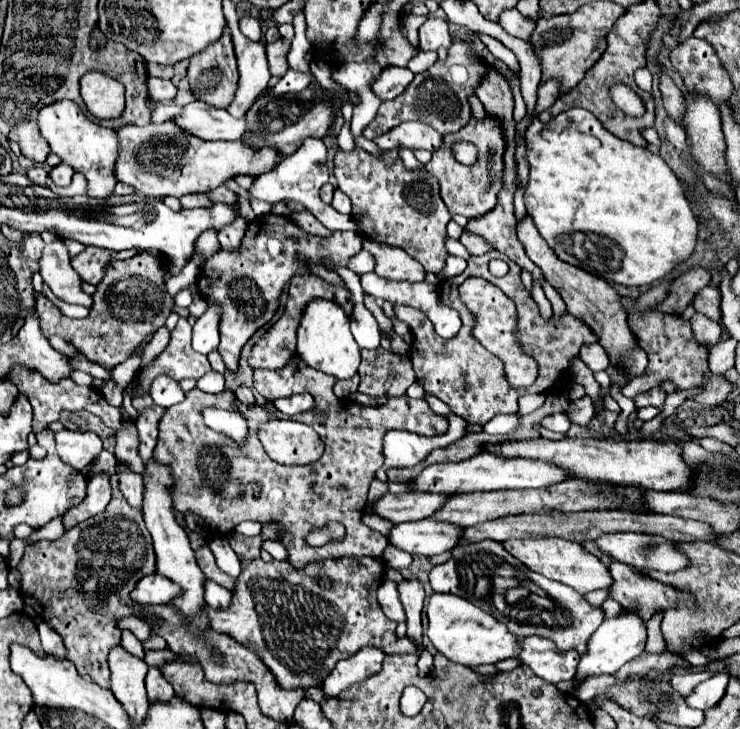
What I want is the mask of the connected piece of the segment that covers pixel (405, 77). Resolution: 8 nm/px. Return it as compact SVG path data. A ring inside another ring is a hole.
M386 67L380 77L374 81L372 89L374 93L386 101L386 99L394 99L396 95L400 95L404 91L404 87L412 81L414 73L406 67Z

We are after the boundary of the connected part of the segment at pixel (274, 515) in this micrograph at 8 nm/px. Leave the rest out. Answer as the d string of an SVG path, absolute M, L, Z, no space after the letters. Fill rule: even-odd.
M198 389L188 391L188 393L186 393L186 399L184 399L182 403L178 403L178 405L168 407L166 413L164 413L164 417L160 419L160 435L158 435L158 443L156 443L156 449L154 449L154 455L152 455L152 457L154 457L154 461L172 467L170 471L172 471L172 477L174 477L174 487L172 487L170 495L172 495L174 507L176 507L180 513L192 511L192 513L202 515L202 517L206 519L206 523L210 525L210 529L212 529L212 531L218 531L218 533L230 533L230 531L232 531L238 523L242 523L242 521L258 521L260 525L278 523L278 527L280 527L280 531L282 531L280 543L286 547L286 551L288 551L288 559L286 559L286 561L288 561L292 567L306 567L306 565L310 565L310 563L320 563L320 561L326 561L326 559L340 559L340 557L346 557L346 555L360 555L360 557L362 557L362 555L382 555L382 553L384 553L384 549L386 549L384 535L380 535L378 531L372 531L372 529L368 529L366 525L360 523L360 517L362 517L362 513L364 513L364 509L366 509L364 501L366 501L368 485L370 485L370 481L374 479L376 471L380 469L380 445L364 445L364 429L366 429L366 427L384 433L384 431L386 431L386 425L398 425L398 429L408 429L408 431L414 431L414 433L418 433L418 435L428 435L428 437L432 437L432 435L442 435L442 433L448 431L448 419L442 417L442 415L436 415L436 413L428 407L428 403L426 403L424 399L412 399L412 397L408 397L408 395L400 395L400 397L392 397L390 401L386 401L386 403L380 405L380 407L362 407L362 405L350 401L350 399L338 399L338 397L332 395L332 397L326 397L326 399L316 399L316 411L312 411L312 413L302 413L302 415L294 417L294 419L298 419L298 421L302 421L302 423L306 423L306 425L312 425L312 427L318 431L320 439L326 443L324 455L322 455L316 463L302 465L302 467L288 467L288 465L280 465L280 463L272 461L272 459L266 455L266 451L264 451L264 447L262 447L262 443L260 443L260 439L258 439L258 431L252 429L252 415L258 415L258 413L252 413L252 409L244 413L244 417L248 417L248 421L250 421L250 437L248 437L248 445L246 445L246 447L238 447L238 445L236 445L232 439L228 439L226 435L216 433L216 431L212 431L212 429L208 429L208 427L204 425L202 415L200 415L200 409L202 409L202 407L208 407L208 405L210 405L210 407L220 407L220 409L232 409L232 401L234 401L234 393L232 393L232 391L222 391L222 393L218 393L218 395L202 393L202 391L198 391ZM238 483L244 483L244 495L240 495ZM330 521L340 521L340 523L344 523L344 527L346 527L344 539L340 539L340 541L330 541L330 543L326 543L324 547L312 547L312 545L308 545L308 543L306 543L308 533L314 531L314 529L324 529Z

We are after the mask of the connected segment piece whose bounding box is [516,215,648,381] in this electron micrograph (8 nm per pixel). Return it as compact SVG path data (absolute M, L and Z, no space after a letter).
M524 215L518 223L516 223L516 233L520 243L524 245L526 255L544 271L546 281L560 293L560 297L566 303L566 309L570 315L574 315L576 319L580 319L582 323L586 323L594 335L598 337L598 343L606 349L608 357L610 357L610 365L618 367L626 373L628 381L644 375L646 367L648 367L648 355L642 347L638 347L636 337L632 335L628 323L626 323L626 315L624 309L620 307L620 295L600 277L586 273L580 267L574 267L562 259L556 259L556 253L552 251L552 247L548 247L548 243L542 239L542 235L538 233L536 225L532 223L530 215Z

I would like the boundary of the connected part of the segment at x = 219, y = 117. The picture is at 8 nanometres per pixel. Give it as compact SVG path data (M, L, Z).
M204 101L184 105L182 113L170 119L180 131L206 141L234 141L246 131L244 119L234 119L226 109L214 109Z

